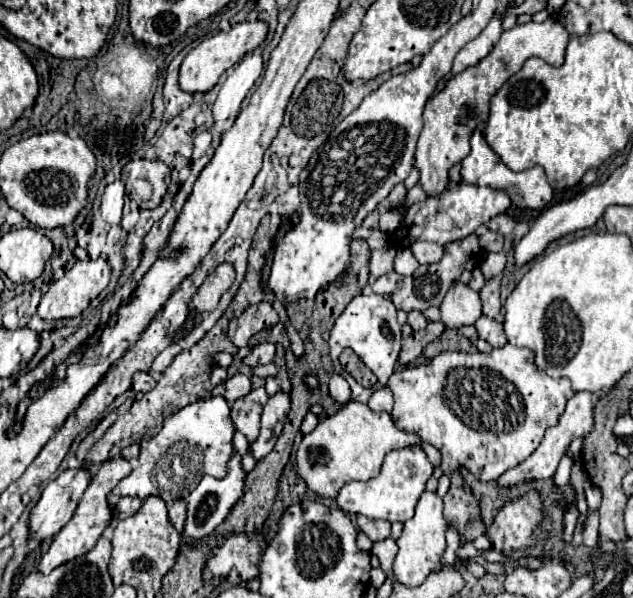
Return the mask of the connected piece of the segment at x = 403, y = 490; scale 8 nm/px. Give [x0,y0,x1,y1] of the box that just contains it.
[336,447,434,523]

